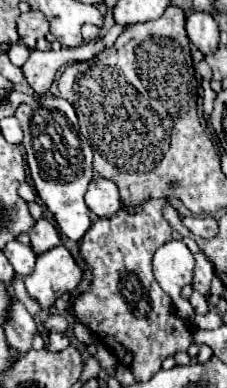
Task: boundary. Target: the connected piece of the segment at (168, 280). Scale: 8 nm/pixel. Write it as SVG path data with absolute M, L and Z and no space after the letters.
M168 241L154 253L154 277L158 285L170 295L177 313L184 322L194 323L194 310L187 310L189 302L182 299L180 289L192 281L192 269L194 269L194 257L192 251L182 241Z

